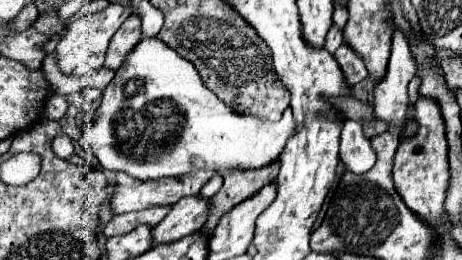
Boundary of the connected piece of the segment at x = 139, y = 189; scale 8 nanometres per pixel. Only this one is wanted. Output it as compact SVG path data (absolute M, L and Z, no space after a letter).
M214 170L186 174L186 178L164 178L158 182L138 182L128 174L116 174L116 192L110 198L112 214L126 214L152 206L172 206L184 196L196 196L214 176Z

